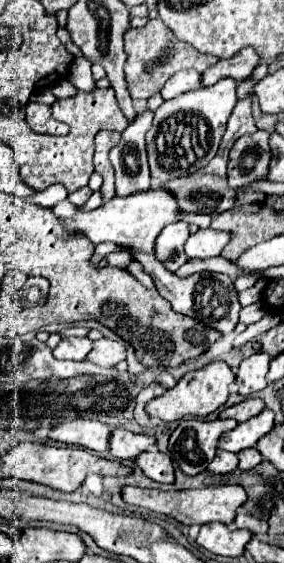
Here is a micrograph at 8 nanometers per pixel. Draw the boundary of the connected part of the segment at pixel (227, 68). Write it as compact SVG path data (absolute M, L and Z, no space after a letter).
M245 47L237 55L233 55L229 59L221 59L221 61L217 61L217 65L209 67L201 75L201 85L209 87L209 85L215 85L219 79L227 79L227 77L231 77L235 81L243 81L253 73L253 69L257 65L259 65L259 55L251 47Z

